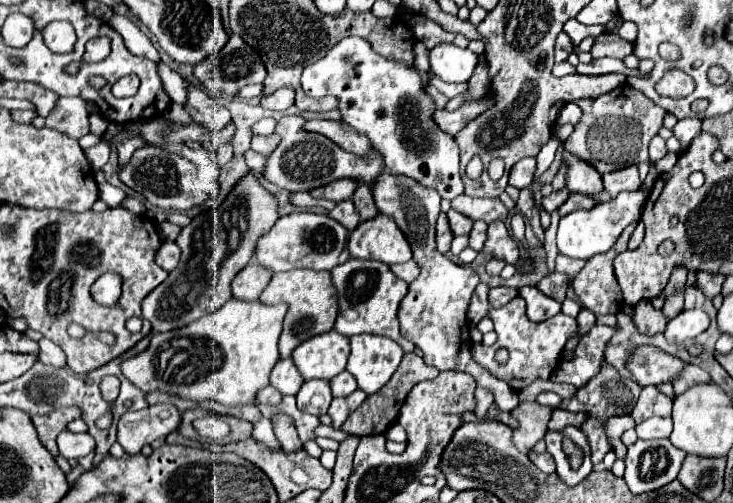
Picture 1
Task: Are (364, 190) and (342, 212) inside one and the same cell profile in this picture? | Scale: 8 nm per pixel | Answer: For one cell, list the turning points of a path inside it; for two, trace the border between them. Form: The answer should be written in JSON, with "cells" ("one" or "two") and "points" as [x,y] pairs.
{"cells":"two","points":[[351,199],[354,202],[357,212],[359,213],[359,218],[361,219],[361,222]]}

